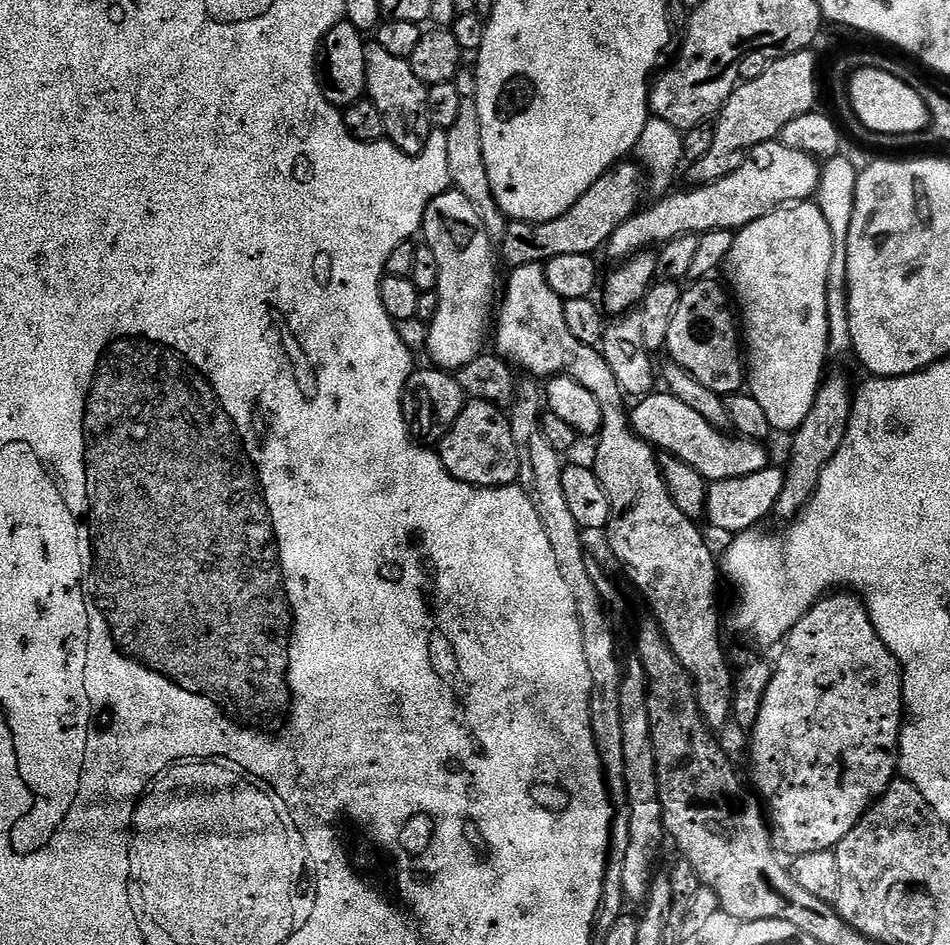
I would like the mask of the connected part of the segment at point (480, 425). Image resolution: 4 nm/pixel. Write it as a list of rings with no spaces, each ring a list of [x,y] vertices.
[[[468,400],[462,414],[438,442],[438,455],[442,466],[454,478],[475,488],[504,488],[519,481],[518,450],[510,430],[507,415],[497,405],[481,400]]]

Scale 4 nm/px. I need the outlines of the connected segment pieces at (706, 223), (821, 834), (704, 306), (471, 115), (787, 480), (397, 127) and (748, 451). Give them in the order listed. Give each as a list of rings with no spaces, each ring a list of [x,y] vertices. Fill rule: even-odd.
[[[779,142],[759,144],[734,174],[724,176],[713,184],[689,187],[689,192],[673,191],[657,199],[660,200],[657,204],[637,211],[635,216],[618,226],[606,245],[606,252],[613,256],[613,261],[619,262],[653,246],[668,244],[679,236],[713,232],[719,228],[742,229],[775,208],[811,201],[820,181],[820,170],[821,165],[815,156],[790,150],[790,146]]]
[[[828,594],[806,613],[800,621],[798,621],[791,632],[788,633],[786,639],[783,641],[784,653],[780,656],[780,661],[774,664],[774,671],[772,673],[772,680],[765,691],[765,696],[762,698],[761,710],[757,716],[755,724],[750,729],[752,735],[752,780],[756,783],[756,788],[760,791],[762,799],[768,803],[768,812],[766,808],[766,820],[770,825],[772,833],[772,843],[781,853],[787,854],[789,857],[801,856],[802,854],[810,854],[814,850],[832,850],[835,849],[838,842],[842,842],[842,838],[846,838],[846,834],[850,834],[850,830],[854,830],[854,826],[864,816],[864,812],[871,804],[879,798],[888,785],[892,783],[894,777],[898,772],[898,749],[900,747],[900,729],[902,721],[906,716],[906,709],[904,706],[904,678],[900,671],[900,664],[894,658],[894,654],[882,642],[882,638],[878,638],[878,630],[874,630],[872,620],[868,616],[868,609],[864,606],[864,601],[852,594]]]
[[[712,278],[698,280],[688,286],[692,288],[685,287],[681,291],[678,310],[674,310],[674,322],[670,322],[666,352],[672,355],[669,356],[671,363],[682,366],[694,374],[702,386],[727,398],[745,387],[746,364],[742,359],[742,336],[738,331],[733,301],[725,285],[714,281]]]
[[[462,70],[454,81],[458,86],[458,94],[462,94],[462,106],[459,107],[458,118],[454,126],[446,129],[446,155],[450,165],[452,188],[466,194],[474,205],[474,210],[482,218],[489,236],[499,238],[504,235],[506,217],[500,211],[498,202],[490,190],[490,174],[486,174],[486,158],[482,154],[482,122],[478,118],[478,102],[476,101],[476,73],[472,70]]]
[[[828,374],[821,380],[820,389],[814,398],[814,406],[810,406],[810,414],[806,414],[806,422],[802,422],[802,426],[798,426],[790,436],[792,449],[788,452],[788,464],[786,463],[782,482],[782,494],[778,494],[775,519],[791,522],[810,502],[810,498],[816,492],[822,470],[826,470],[838,446],[842,446],[842,438],[846,438],[853,395],[853,385],[848,385],[844,376]]]
[[[372,42],[366,47],[366,86],[367,99],[372,100],[382,114],[385,137],[406,154],[422,154],[428,136],[434,130],[426,110],[429,85],[420,81],[407,60],[394,58],[394,54],[382,50],[382,46]]]
[[[660,390],[643,397],[637,404],[640,405],[636,409],[633,407],[630,412],[633,430],[653,449],[677,456],[682,462],[694,466],[694,470],[698,470],[698,474],[702,474],[709,482],[743,478],[746,474],[758,474],[758,470],[769,467],[768,452],[763,443],[737,438],[727,431],[710,426],[702,414],[690,410],[686,402],[678,402],[678,398],[669,396],[667,391]]]

